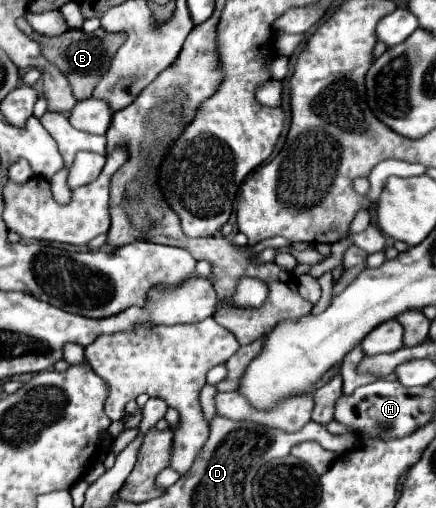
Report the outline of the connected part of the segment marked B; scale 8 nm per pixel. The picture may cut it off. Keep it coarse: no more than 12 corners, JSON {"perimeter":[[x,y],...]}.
{"perimeter":[[18,27],[70,81],[92,97],[126,33],[68,29],[58,37]]}

